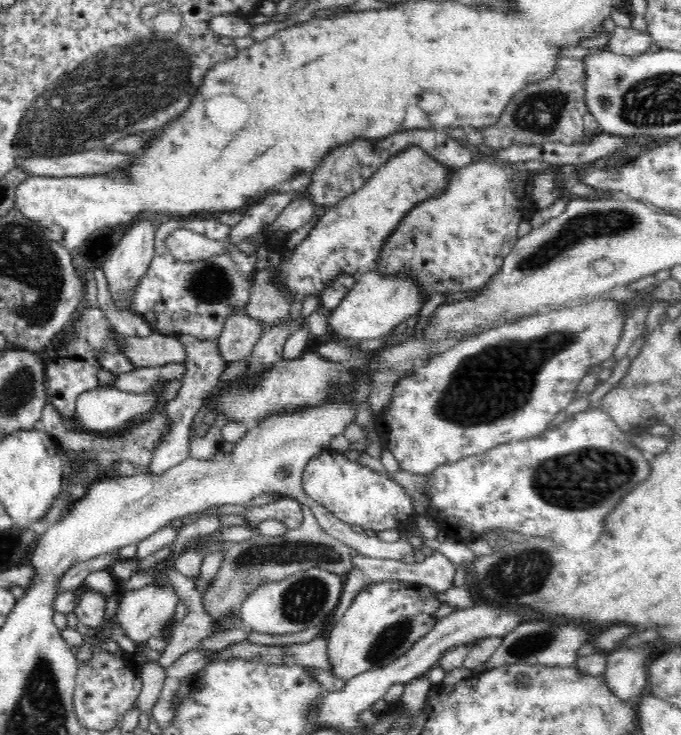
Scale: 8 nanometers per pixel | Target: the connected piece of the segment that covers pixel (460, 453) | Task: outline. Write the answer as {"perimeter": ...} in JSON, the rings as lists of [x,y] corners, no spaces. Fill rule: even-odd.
{"perimeter":[[[600,296],[592,301],[585,301],[584,304],[574,305],[572,308],[538,312],[528,317],[522,317],[516,322],[494,326],[488,331],[468,337],[468,340],[456,343],[447,351],[434,355],[426,364],[416,365],[410,375],[398,380],[395,384],[386,412],[382,412],[384,424],[388,426],[388,432],[390,432],[388,434],[388,444],[383,448],[394,455],[401,470],[412,472],[412,474],[428,475],[444,464],[453,464],[455,461],[487,452],[502,444],[542,435],[550,425],[562,417],[566,406],[575,399],[576,386],[580,384],[580,380],[586,374],[595,371],[601,362],[612,358],[612,354],[614,354],[614,350],[616,350],[616,346],[620,342],[620,336],[622,336],[625,318],[626,312],[622,309],[620,302],[608,300],[606,296]]]}

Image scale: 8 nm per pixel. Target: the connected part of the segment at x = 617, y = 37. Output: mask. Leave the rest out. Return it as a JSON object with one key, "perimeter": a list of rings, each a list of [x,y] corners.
{"perimeter":[[[616,27],[608,39],[607,46],[614,54],[629,57],[650,50],[649,46],[652,46],[652,43],[653,38],[647,32]]]}

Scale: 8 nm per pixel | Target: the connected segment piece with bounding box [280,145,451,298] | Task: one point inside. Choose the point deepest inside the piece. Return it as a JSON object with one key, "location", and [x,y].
{"location":[350,235]}

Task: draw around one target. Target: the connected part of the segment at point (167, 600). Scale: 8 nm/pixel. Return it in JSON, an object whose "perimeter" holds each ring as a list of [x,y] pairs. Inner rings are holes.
{"perimeter":[[[170,582],[168,587],[156,587],[157,584],[150,584],[140,590],[128,590],[117,597],[119,611],[116,620],[120,630],[132,640],[146,644],[152,636],[159,637],[163,626],[173,618],[176,604],[179,598],[175,595]]]}

